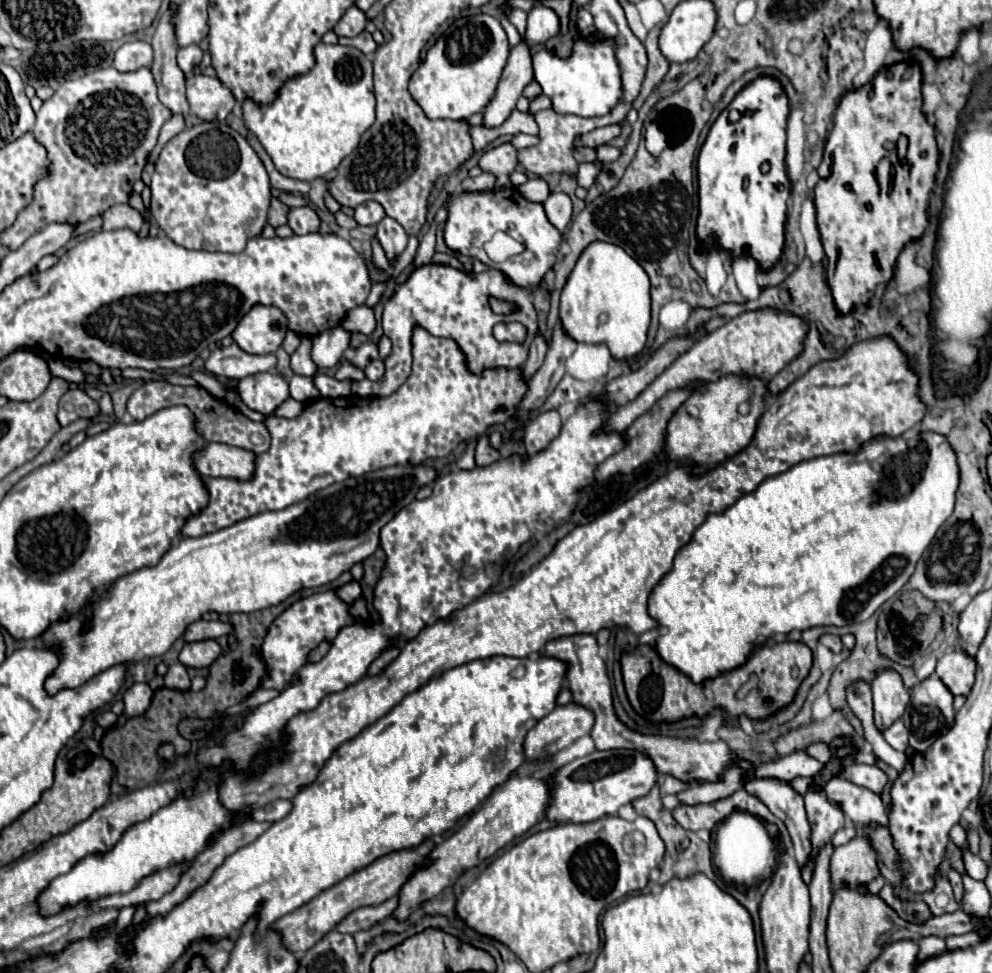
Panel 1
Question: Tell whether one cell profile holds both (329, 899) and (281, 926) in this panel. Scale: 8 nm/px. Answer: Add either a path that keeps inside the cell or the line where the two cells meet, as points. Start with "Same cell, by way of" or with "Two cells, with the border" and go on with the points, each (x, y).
Same cell, by way of (321, 899), (304, 913)

